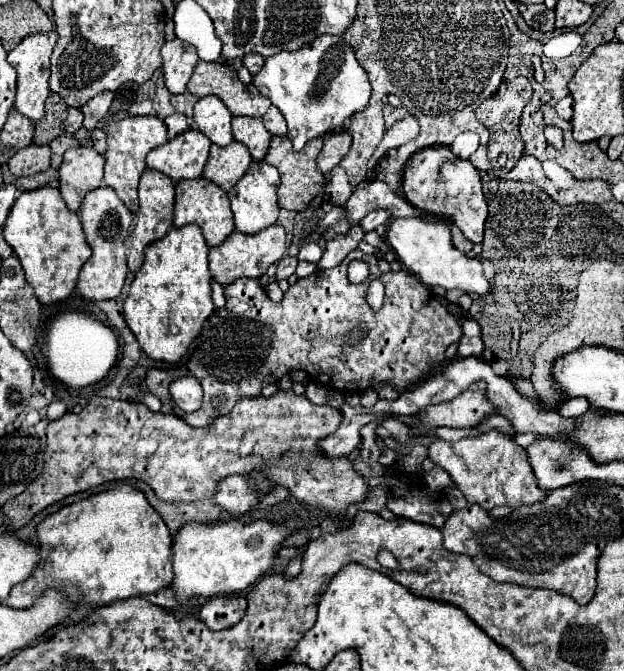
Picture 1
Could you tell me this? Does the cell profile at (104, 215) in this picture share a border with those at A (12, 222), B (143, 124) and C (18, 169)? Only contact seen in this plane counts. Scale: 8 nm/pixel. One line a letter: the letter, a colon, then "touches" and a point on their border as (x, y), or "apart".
A: touches (88, 245)
B: touches (118, 196)
C: apart

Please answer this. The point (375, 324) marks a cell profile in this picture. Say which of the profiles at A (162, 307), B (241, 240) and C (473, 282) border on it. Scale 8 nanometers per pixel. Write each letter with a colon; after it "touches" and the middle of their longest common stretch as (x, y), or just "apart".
A: touches (205, 323)
B: touches (240, 278)
C: touches (417, 276)

